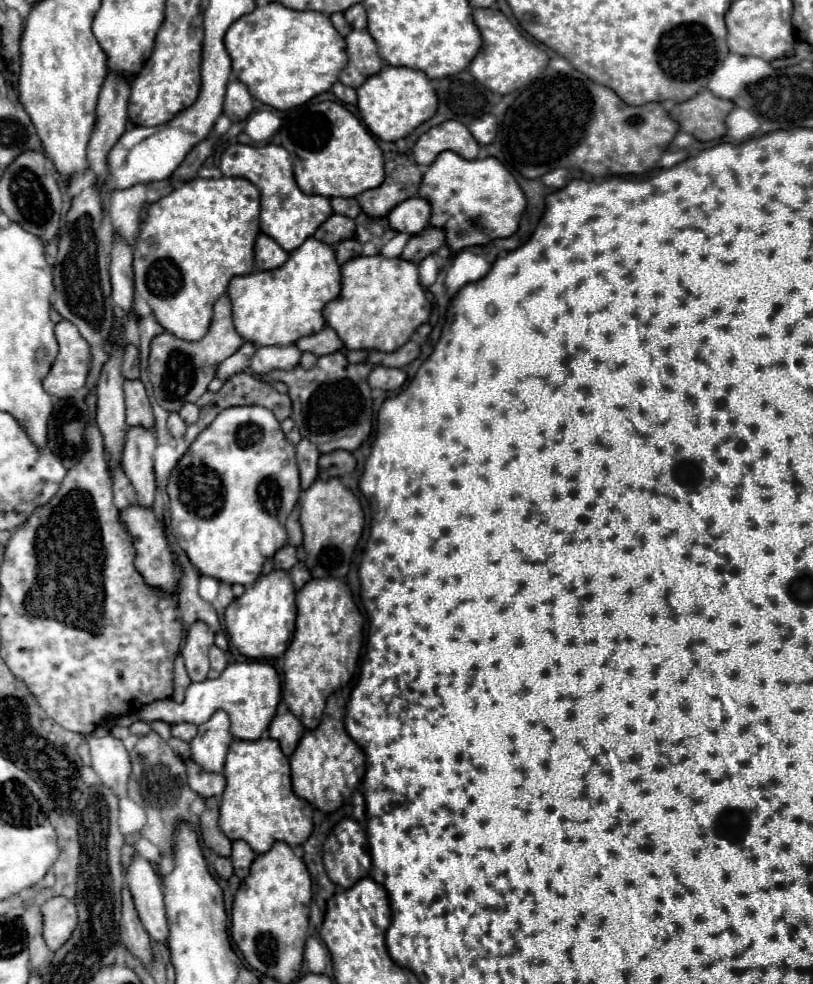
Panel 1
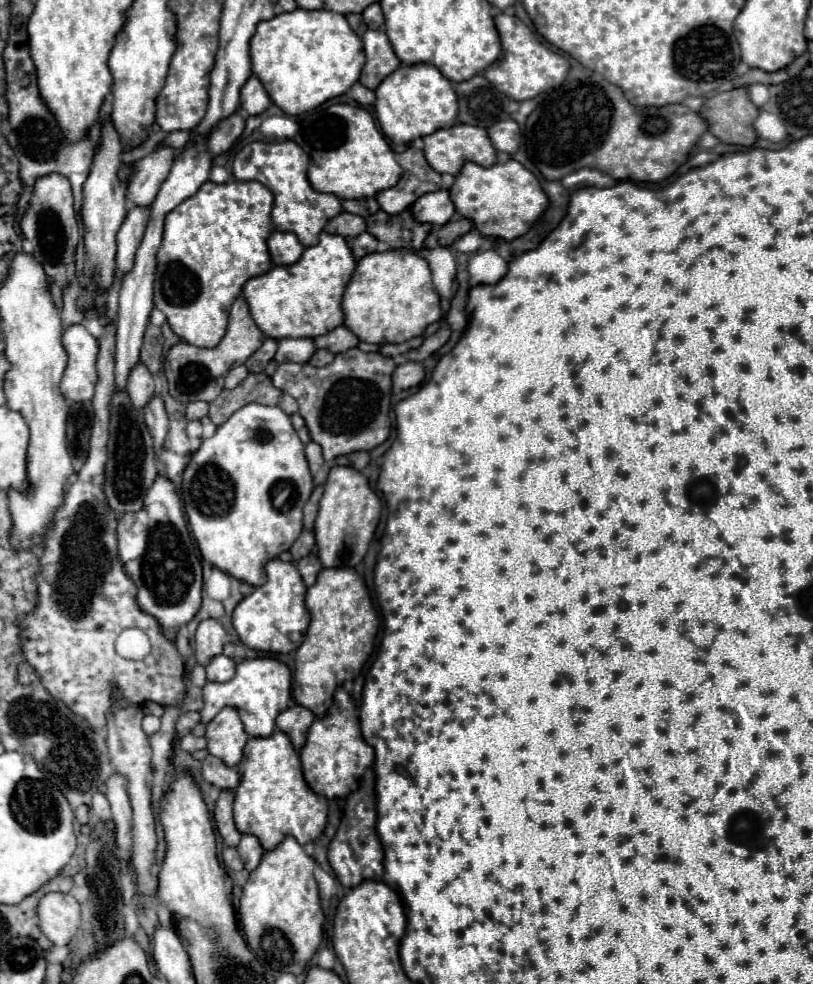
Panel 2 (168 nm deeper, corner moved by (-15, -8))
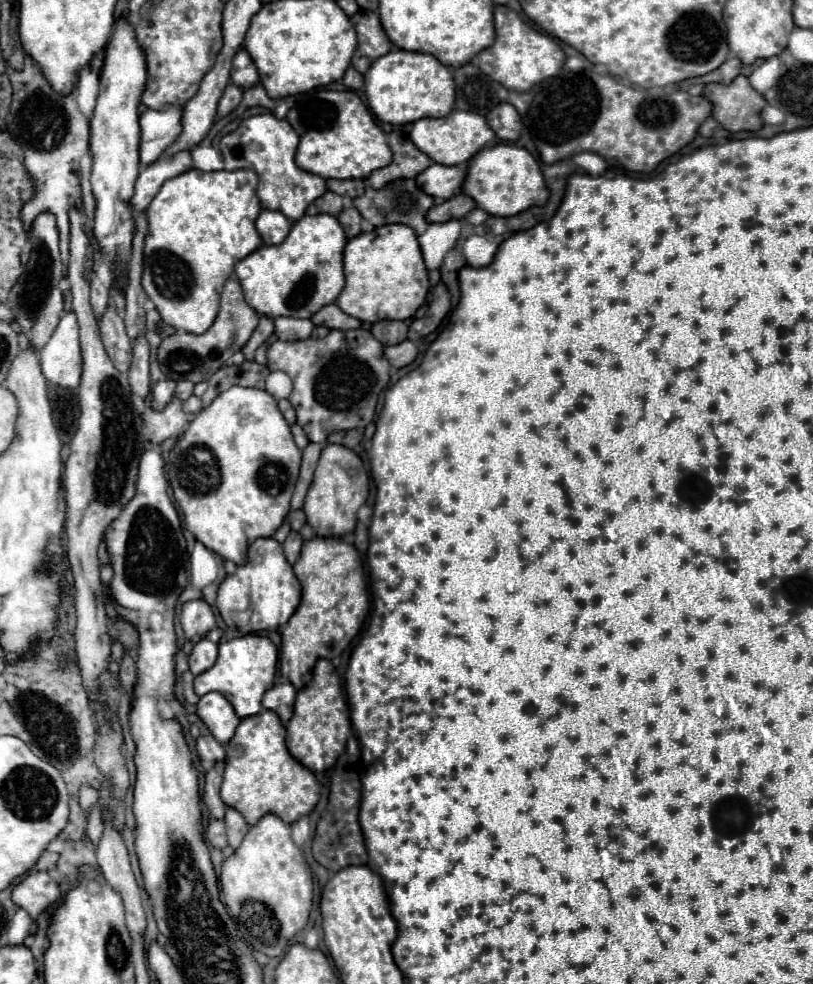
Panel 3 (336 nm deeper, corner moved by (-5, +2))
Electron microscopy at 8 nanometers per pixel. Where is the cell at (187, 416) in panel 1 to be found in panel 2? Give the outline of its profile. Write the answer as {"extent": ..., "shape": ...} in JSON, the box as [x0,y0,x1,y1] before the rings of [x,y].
{"extent":[187,401,209,421],"shape":[[[197,401],[197,403],[189,403],[187,405],[187,421],[201,421],[203,417],[207,417],[209,405],[205,401]]]}

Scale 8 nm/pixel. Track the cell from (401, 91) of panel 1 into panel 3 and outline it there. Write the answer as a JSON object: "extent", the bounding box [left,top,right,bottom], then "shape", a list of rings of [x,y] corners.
{"extent":[365,49,455,125],"shape":[[[393,49],[385,57],[373,61],[369,71],[365,73],[365,95],[371,111],[377,119],[393,125],[413,123],[423,117],[445,117],[453,111],[455,105],[455,81],[447,65],[441,65],[433,55],[427,53],[411,53],[403,49]]]}

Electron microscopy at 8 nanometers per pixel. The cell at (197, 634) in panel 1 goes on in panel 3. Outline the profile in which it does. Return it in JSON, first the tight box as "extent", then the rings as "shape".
{"extent":[181,599,215,643],"shape":[[[193,599],[181,607],[181,625],[185,629],[185,637],[197,643],[209,629],[215,629],[215,615],[203,599]]]}

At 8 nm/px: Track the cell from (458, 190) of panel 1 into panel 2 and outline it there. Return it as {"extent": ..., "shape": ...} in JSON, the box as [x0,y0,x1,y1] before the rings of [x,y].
{"extent":[449,161,547,241],"shape":[[[517,161],[495,163],[493,167],[481,167],[477,163],[465,163],[455,175],[449,189],[455,211],[473,221],[473,229],[485,237],[513,241],[527,233],[533,223],[547,209],[547,195],[543,193],[539,179]]]}

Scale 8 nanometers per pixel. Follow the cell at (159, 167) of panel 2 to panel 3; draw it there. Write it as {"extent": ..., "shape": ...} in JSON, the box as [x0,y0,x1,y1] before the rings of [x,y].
{"extent":[139,105,183,165],"shape":[[[167,105],[165,109],[145,109],[139,115],[141,127],[141,161],[145,165],[153,163],[161,153],[177,141],[181,135],[183,105]]]}

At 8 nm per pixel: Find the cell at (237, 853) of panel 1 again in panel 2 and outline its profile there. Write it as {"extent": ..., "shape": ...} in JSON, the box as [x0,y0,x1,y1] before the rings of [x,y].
{"extent":[237,835,265,873],"shape":[[[243,835],[241,837],[241,843],[237,847],[243,863],[245,863],[245,869],[251,873],[255,871],[255,867],[259,867],[263,855],[265,855],[265,849],[259,845],[257,837],[255,835]]]}

